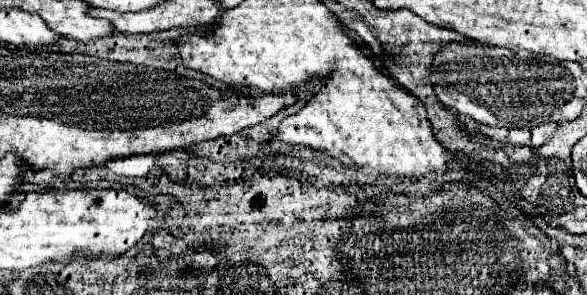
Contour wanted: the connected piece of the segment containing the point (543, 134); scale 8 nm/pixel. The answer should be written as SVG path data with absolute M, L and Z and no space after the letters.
M543 123L539 127L533 129L533 137L531 137L531 147L539 147L545 141L549 141L553 137L553 133L557 131L559 123Z

